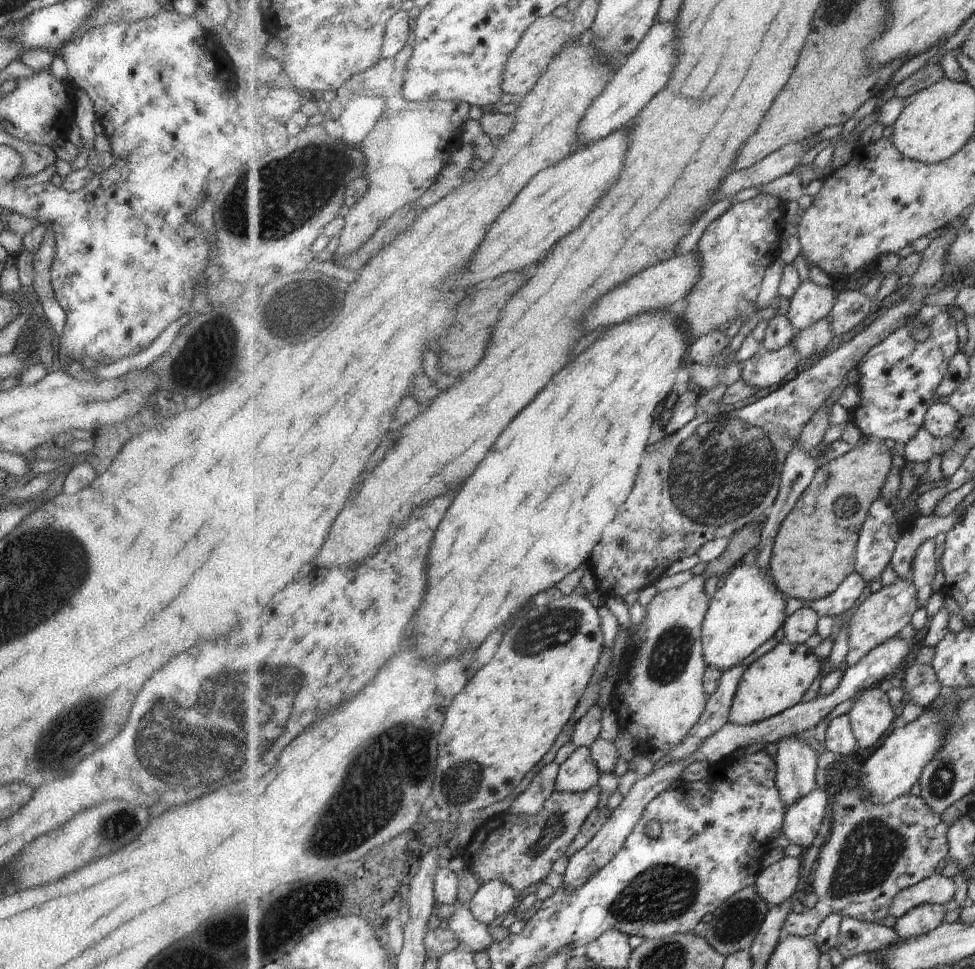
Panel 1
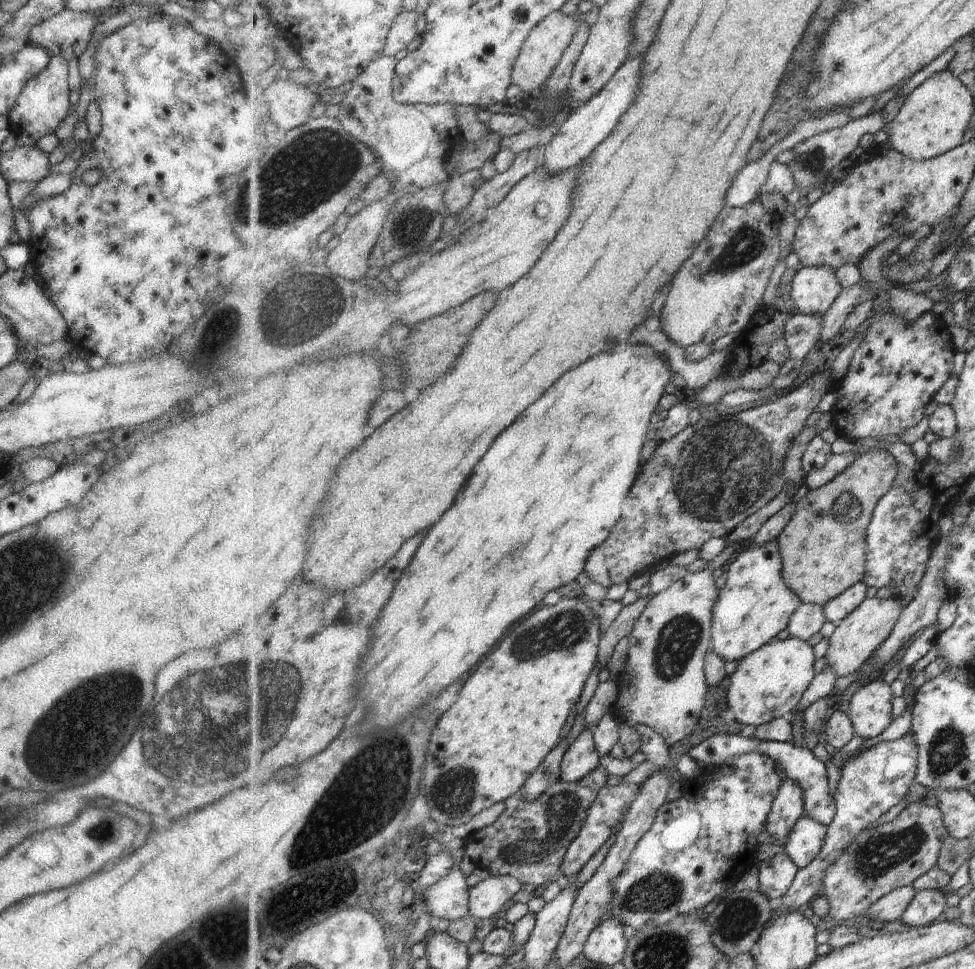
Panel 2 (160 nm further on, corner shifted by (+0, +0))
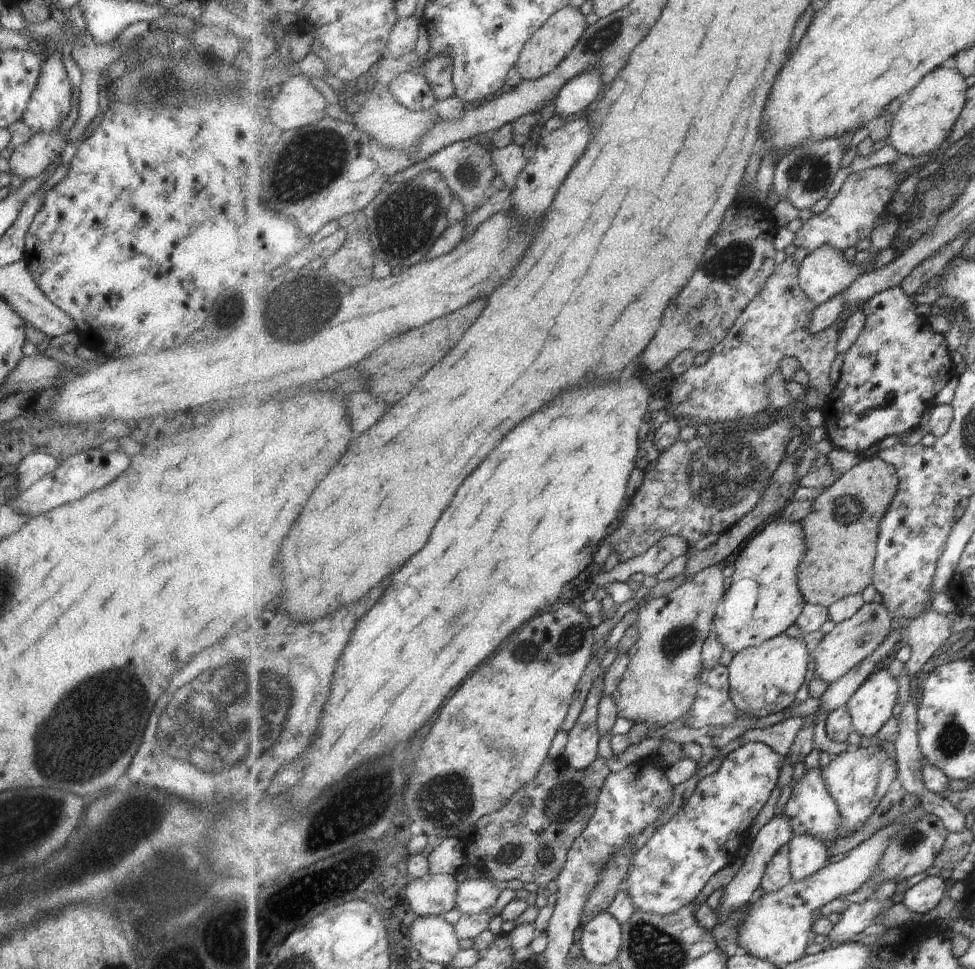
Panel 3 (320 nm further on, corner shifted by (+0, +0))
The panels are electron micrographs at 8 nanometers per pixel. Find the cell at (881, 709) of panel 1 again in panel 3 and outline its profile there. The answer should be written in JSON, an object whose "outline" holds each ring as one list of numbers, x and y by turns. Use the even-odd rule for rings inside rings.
{"outline":[[887,669,872,672,847,704,856,732,867,737,877,735,893,717,897,698,895,676]]}

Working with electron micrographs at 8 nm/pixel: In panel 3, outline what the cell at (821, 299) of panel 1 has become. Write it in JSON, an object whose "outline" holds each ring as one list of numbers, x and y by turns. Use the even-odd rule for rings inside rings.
{"outline":[[831,245,821,247,819,250,807,254,801,262,799,275,801,288,807,293,807,296,810,297,814,304,818,306,839,293,845,293,865,273,871,273,886,267,889,263,893,262,895,254,895,249,889,246,881,249,880,252,873,254,873,263,869,268,866,268,845,260,843,253,834,249]]}

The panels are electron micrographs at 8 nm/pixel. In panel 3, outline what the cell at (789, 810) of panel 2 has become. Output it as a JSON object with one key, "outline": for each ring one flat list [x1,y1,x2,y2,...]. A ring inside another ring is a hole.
{"outline":[[782,813,773,817,765,826,763,826,751,842,748,854,743,858,743,865,733,879,723,888,723,894,720,898,720,905,714,911,717,914,717,921,729,920,729,917,743,907,747,907,755,899,755,890,762,886,763,877,766,874,768,864,779,849,789,843,794,835,791,830,791,818]]}

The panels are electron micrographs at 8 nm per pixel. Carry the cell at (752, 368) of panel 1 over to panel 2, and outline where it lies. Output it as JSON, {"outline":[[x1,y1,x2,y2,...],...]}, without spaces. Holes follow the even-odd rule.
{"outline":[[804,315,791,317,786,324,786,341,790,348,790,358,803,360,822,338,823,315]]}

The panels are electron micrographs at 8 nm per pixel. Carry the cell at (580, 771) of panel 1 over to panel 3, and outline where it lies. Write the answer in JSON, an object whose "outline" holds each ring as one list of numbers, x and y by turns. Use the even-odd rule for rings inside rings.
{"outline":[[596,678,575,728,568,733,568,743,562,758,575,770,586,769,598,759,598,708,603,692,604,679]]}

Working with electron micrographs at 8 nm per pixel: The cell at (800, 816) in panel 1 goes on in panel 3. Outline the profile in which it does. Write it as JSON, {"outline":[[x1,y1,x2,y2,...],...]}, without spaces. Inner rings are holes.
{"outline":[[797,835,789,844,792,876,795,880,806,879,828,865,828,845,817,837]]}

